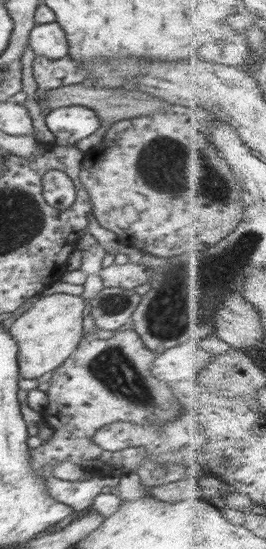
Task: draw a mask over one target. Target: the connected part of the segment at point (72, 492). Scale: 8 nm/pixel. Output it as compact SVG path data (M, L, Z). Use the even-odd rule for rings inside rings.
M54 476L46 481L46 491L55 501L82 514L92 510L93 499L101 493L103 485L105 481L99 476L82 481L66 481Z

